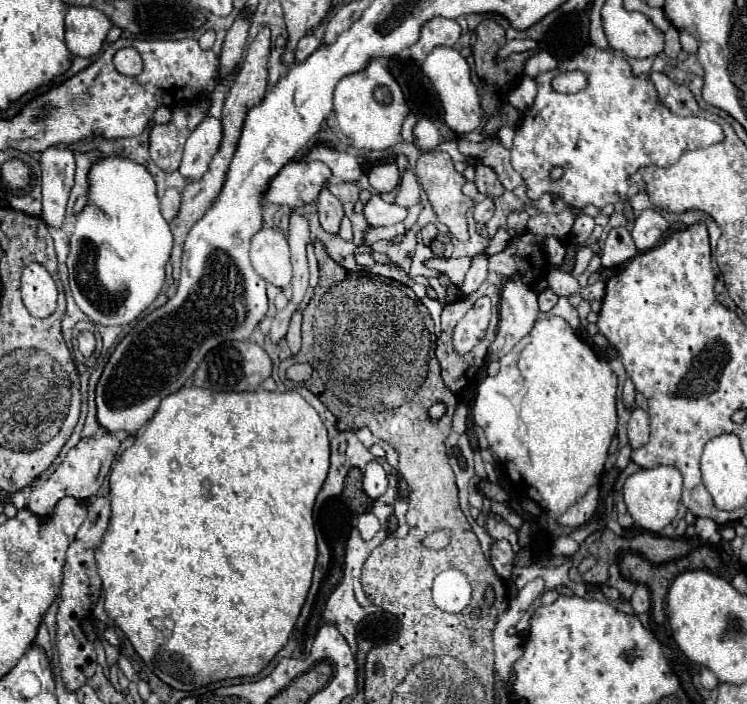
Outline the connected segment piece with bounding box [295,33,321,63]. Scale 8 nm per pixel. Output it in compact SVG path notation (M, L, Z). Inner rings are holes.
M311 33L305 35L305 37L301 37L301 41L297 45L297 51L295 51L297 63L303 63L303 59L307 59L307 55L315 53L319 49L319 45L321 45L321 41L315 35L311 35Z

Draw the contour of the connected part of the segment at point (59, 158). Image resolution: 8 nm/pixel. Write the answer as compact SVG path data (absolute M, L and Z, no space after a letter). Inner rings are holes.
M49 147L41 153L41 189L43 189L43 213L47 225L59 227L65 221L65 207L73 189L75 155L67 147Z

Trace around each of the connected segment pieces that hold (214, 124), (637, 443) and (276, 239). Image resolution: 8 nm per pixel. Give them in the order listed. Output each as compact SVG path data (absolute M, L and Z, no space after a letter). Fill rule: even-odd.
M205 117L203 123L191 133L191 137L185 143L183 161L179 167L179 173L187 181L195 181L205 175L209 161L219 149L221 137L221 121L215 117Z
M635 407L631 411L631 419L627 425L627 435L629 435L629 445L633 449L645 445L649 441L649 415L641 407Z
M261 229L251 239L253 269L271 285L285 289L291 283L291 259L285 235L279 229Z

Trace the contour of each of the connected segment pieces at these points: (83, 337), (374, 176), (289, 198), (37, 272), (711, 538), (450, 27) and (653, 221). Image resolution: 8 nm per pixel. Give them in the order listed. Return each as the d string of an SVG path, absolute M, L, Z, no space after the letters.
M83 331L78 336L78 348L85 357L91 357L95 351L96 339L90 331Z
M383 163L383 165L377 165L369 171L369 183L379 195L391 193L399 182L400 173L395 163Z
M291 161L271 181L265 201L291 209L305 207L319 197L329 179L331 169L321 161Z
M31 263L21 275L21 295L27 311L33 317L45 319L55 313L57 285L41 263Z
M699 517L697 523L695 523L695 529L697 529L697 535L703 541L709 541L709 543L719 543L721 541L721 537L719 537L719 525L713 519Z
M435 17L421 27L421 37L415 45L411 45L411 57L415 61L423 61L435 47L451 47L457 43L461 35L461 27L453 19Z
M645 209L637 219L635 219L635 225L633 225L633 241L637 245L639 251L647 251L651 247L655 247L663 233L667 231L669 223L665 221L665 217L655 211L655 209Z

